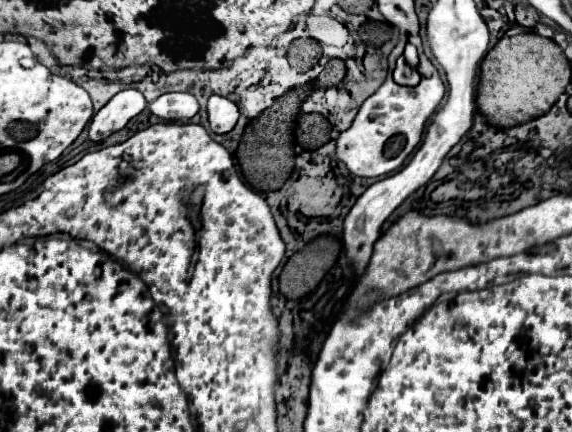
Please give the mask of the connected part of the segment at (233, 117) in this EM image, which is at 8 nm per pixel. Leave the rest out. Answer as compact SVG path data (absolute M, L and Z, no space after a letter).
M211 96L207 102L207 112L209 112L209 124L215 134L227 134L233 130L239 118L239 108L223 96Z

